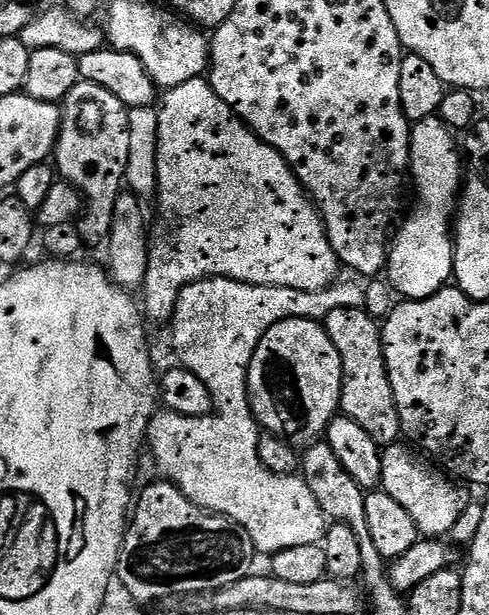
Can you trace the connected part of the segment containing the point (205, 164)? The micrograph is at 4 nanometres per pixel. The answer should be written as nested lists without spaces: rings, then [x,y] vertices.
[[[199,77],[192,81],[184,81],[184,85],[176,85],[165,92],[162,107],[158,113],[158,220],[153,220],[152,230],[149,232],[150,256],[148,257],[148,273],[144,277],[140,288],[140,306],[145,318],[151,324],[169,324],[174,318],[176,301],[180,293],[189,285],[207,277],[220,279],[235,279],[241,283],[252,285],[272,285],[273,287],[287,287],[288,289],[304,289],[305,291],[323,291],[339,278],[340,264],[332,245],[326,236],[326,224],[323,223],[317,207],[314,206],[309,195],[306,194],[302,183],[292,173],[284,157],[276,149],[272,149],[261,137],[254,134],[232,108],[224,105],[220,97],[216,97],[205,78]]]

